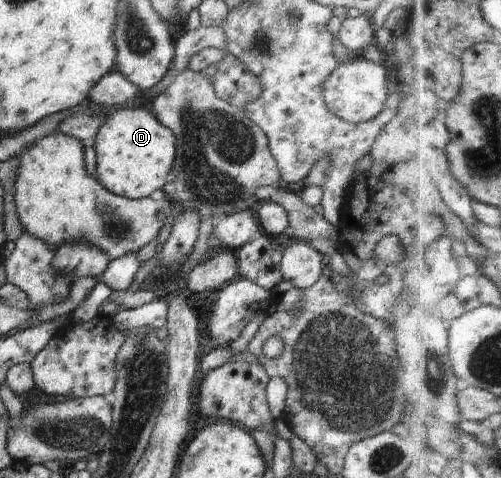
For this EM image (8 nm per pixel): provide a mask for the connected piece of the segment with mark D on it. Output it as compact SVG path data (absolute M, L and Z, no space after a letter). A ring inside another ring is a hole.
M119 106L107 111L103 124L95 135L96 178L113 194L128 198L149 197L155 190L165 189L176 155L176 138L173 132L163 126L152 112L145 108Z

